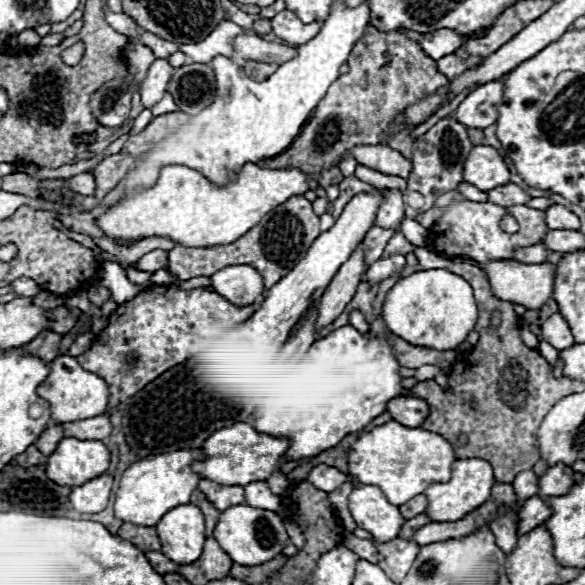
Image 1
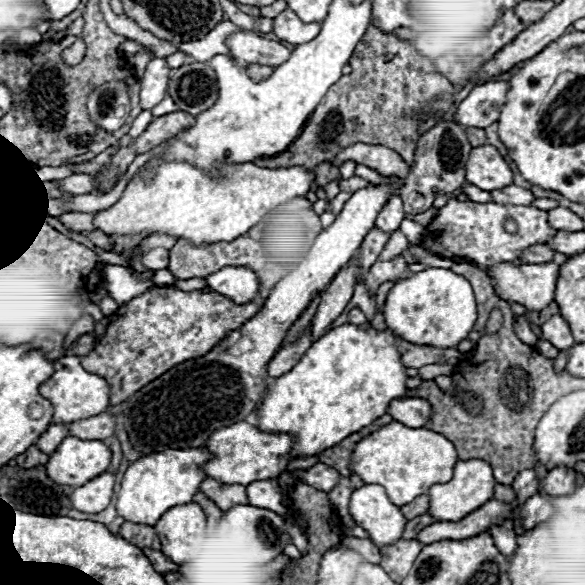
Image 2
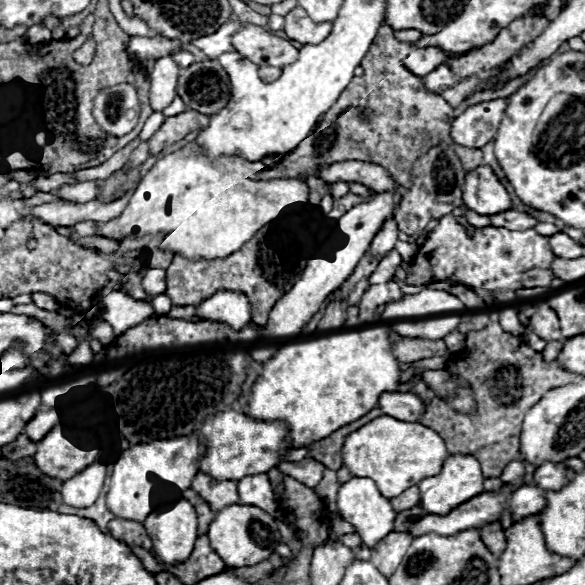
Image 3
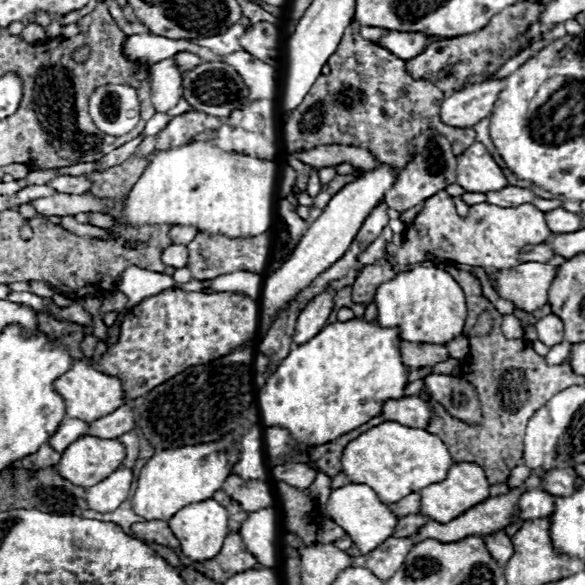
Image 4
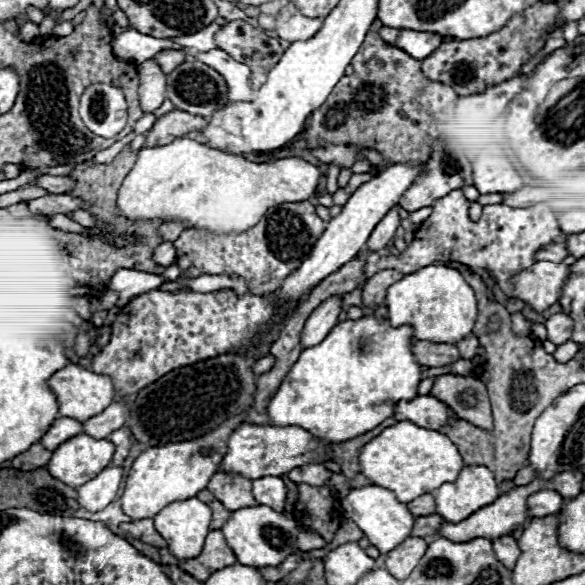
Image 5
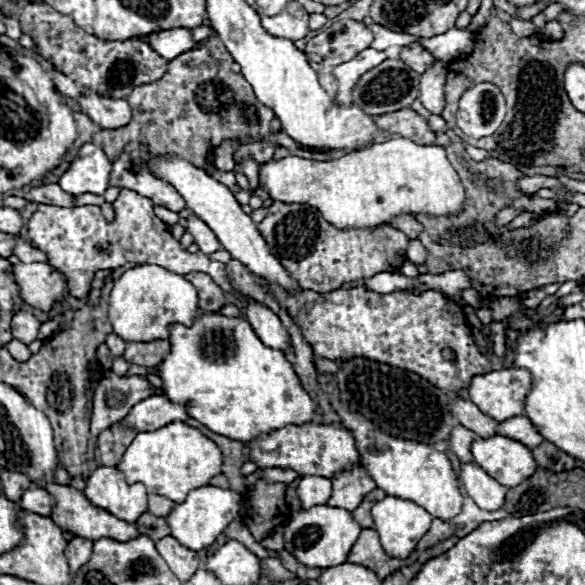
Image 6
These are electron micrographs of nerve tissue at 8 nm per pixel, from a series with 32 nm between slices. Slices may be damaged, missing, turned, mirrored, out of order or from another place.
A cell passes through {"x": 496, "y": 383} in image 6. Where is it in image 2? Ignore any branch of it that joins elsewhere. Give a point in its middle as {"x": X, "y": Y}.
{"x": 74, "y": 394}

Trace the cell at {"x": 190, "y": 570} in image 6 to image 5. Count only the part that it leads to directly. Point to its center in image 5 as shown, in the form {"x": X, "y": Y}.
{"x": 399, "y": 563}

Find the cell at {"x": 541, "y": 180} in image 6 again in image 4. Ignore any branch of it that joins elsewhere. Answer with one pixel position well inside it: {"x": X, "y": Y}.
{"x": 77, "y": 186}

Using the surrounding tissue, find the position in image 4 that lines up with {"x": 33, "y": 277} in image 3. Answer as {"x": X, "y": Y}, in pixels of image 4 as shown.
{"x": 28, "y": 265}

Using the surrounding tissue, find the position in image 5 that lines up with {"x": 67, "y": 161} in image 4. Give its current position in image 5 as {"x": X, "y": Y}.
{"x": 59, "y": 161}

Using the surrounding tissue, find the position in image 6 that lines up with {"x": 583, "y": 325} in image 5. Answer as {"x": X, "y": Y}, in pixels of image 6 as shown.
{"x": 1, "y": 325}

